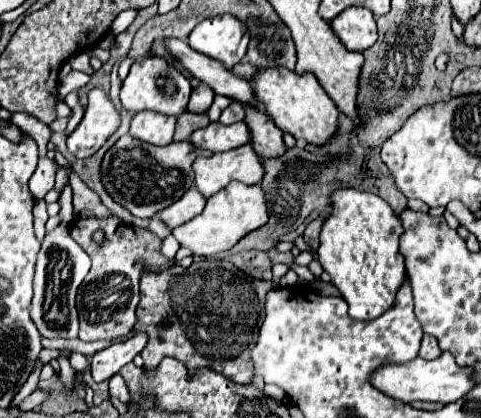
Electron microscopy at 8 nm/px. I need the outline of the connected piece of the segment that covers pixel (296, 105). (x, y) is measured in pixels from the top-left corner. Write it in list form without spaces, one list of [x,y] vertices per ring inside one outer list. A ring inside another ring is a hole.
[[[273,68],[267,72],[259,70],[251,86],[259,104],[265,106],[275,126],[279,126],[283,132],[289,132],[297,140],[301,138],[307,144],[325,146],[339,130],[339,110],[335,108],[335,102],[327,96],[327,92],[321,88],[321,84],[315,80],[315,76],[299,76],[295,72],[287,72],[287,68]]]

